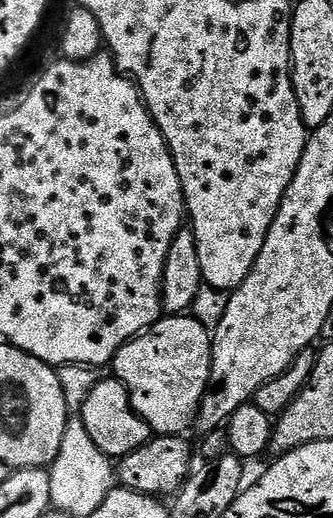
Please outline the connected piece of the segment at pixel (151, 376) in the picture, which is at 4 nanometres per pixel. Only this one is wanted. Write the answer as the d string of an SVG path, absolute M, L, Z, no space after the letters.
M165 316L153 323L137 337L119 348L111 363L112 373L129 389L131 404L143 420L152 428L154 435L186 433L188 426L197 421L197 413L205 390L209 386L209 373L213 363L213 339L211 332L192 316Z

